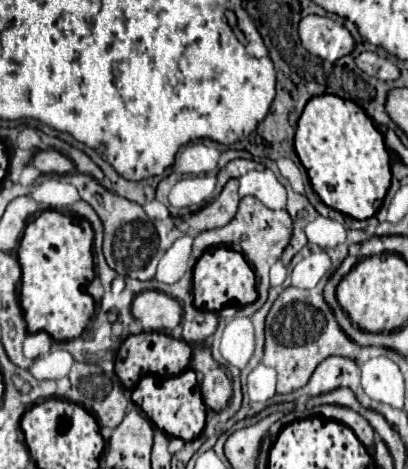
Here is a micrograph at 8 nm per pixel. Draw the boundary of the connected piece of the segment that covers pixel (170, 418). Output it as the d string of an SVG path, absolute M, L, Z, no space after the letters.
M188 368L186 372L162 380L160 376L146 376L140 380L140 384L132 390L132 402L138 404L144 414L162 428L168 436L182 438L182 440L194 440L204 430L206 420L206 406L200 394L200 386L196 380L196 372Z

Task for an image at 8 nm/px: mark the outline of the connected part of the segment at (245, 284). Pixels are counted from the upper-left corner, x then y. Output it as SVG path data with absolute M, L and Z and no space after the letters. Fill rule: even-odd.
M226 246L210 248L202 254L194 268L194 304L200 310L220 312L226 306L246 306L258 298L256 276L246 258Z

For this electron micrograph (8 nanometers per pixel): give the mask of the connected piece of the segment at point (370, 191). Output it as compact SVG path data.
M332 94L314 96L298 120L296 152L326 206L358 220L378 212L390 188L390 154L384 136L358 104Z

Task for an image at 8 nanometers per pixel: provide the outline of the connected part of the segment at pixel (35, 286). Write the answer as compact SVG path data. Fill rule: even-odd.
M56 210L42 212L36 220L26 226L26 232L20 242L18 260L22 266L22 292L28 296L20 296L20 304L24 310L24 318L28 322L28 332L46 332L54 340L74 340L88 326L90 318L96 312L96 302L88 294L88 286L94 280L94 262L92 262L92 240L94 230L86 218L60 214Z

